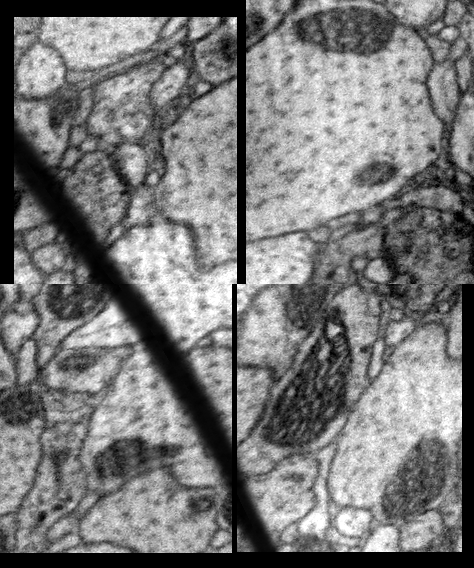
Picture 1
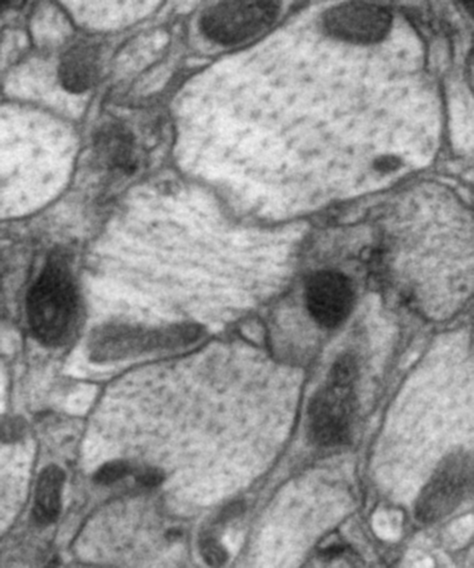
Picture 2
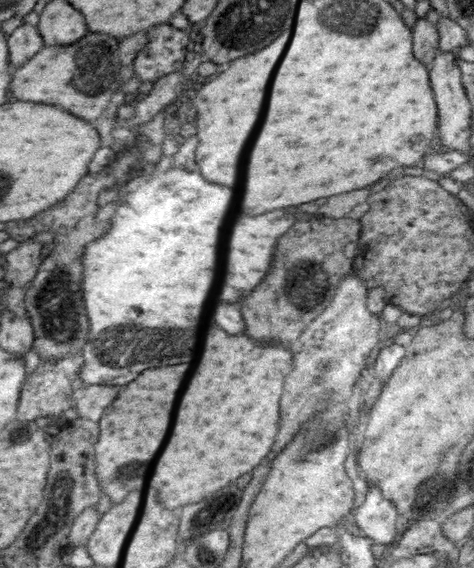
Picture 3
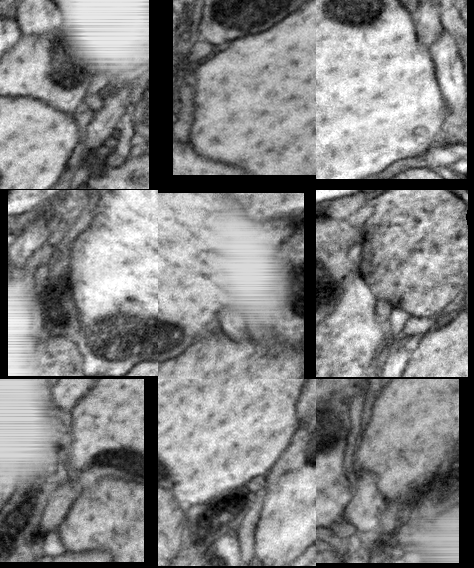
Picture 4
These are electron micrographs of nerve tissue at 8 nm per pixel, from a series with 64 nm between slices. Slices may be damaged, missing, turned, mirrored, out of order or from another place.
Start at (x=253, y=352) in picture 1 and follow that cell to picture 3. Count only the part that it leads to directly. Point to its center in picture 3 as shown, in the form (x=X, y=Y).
(x=309, y=264)

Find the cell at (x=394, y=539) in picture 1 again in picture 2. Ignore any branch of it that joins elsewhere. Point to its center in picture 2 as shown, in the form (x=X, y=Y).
(x=417, y=565)

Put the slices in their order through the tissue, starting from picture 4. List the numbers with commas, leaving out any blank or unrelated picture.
4, 3, 2, 1

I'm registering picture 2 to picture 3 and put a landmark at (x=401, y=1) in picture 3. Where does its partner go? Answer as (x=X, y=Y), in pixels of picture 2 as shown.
(x=413, y=5)

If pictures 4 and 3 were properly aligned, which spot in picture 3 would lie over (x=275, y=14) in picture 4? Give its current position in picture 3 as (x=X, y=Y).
(x=272, y=32)

